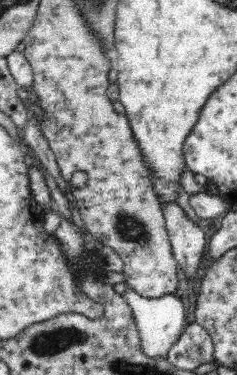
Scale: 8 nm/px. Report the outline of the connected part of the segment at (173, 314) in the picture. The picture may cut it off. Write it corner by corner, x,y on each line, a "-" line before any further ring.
130,288
123,296
126,302
131,306
134,313
134,320
141,340
141,351
149,358
168,359
168,351
171,346
179,341
179,337
186,327
185,322
185,305
177,297
166,295
160,298
144,298

